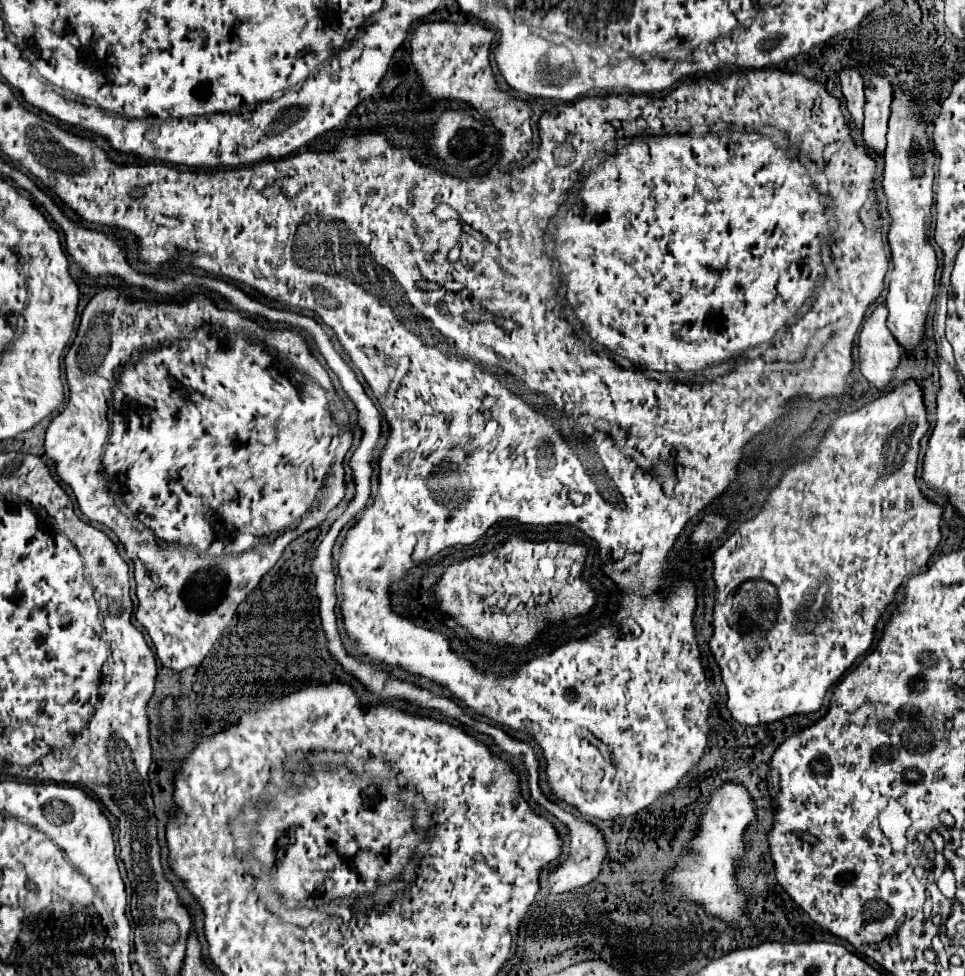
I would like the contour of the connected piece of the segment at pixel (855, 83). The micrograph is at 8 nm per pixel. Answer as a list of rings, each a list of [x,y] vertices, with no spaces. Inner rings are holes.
[[[844,68],[840,72],[840,84],[842,84],[842,92],[846,98],[846,106],[848,112],[852,114],[854,126],[862,128],[862,120],[864,120],[864,84],[862,84],[862,76],[856,68]]]

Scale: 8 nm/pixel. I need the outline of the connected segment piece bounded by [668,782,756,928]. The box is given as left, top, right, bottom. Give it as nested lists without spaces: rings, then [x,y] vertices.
[[[726,782],[720,790],[716,790],[712,794],[712,800],[706,808],[706,812],[700,816],[700,822],[698,822],[698,834],[696,838],[692,840],[690,844],[690,850],[678,860],[678,868],[670,874],[668,878],[668,884],[674,886],[676,890],[672,892],[682,892],[686,894],[690,900],[694,900],[696,904],[700,904],[708,914],[714,914],[718,916],[720,920],[728,922],[730,926],[734,928],[744,928],[748,926],[748,918],[744,916],[744,908],[746,908],[746,902],[748,902],[748,896],[738,888],[736,884],[736,876],[734,876],[734,868],[738,864],[740,858],[744,858],[746,854],[746,848],[744,848],[744,830],[746,826],[754,820],[756,812],[754,812],[754,802],[750,800],[750,794],[748,790],[742,786],[742,784],[736,784],[736,782]]]

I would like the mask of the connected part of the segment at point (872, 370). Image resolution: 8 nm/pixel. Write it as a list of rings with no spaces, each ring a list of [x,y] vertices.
[[[878,306],[874,310],[874,314],[862,326],[858,346],[860,372],[878,390],[884,390],[890,384],[900,362],[900,346],[886,328],[886,316],[886,306]]]

